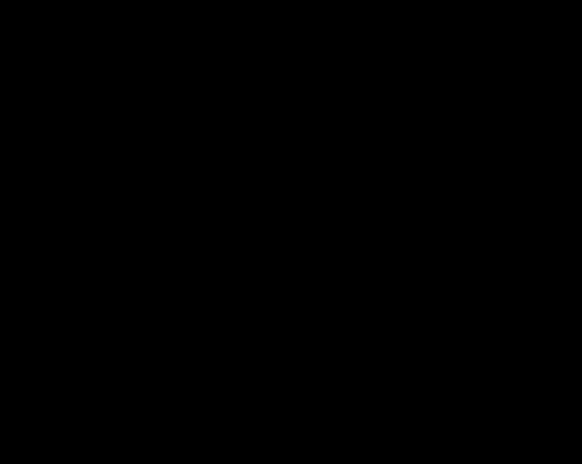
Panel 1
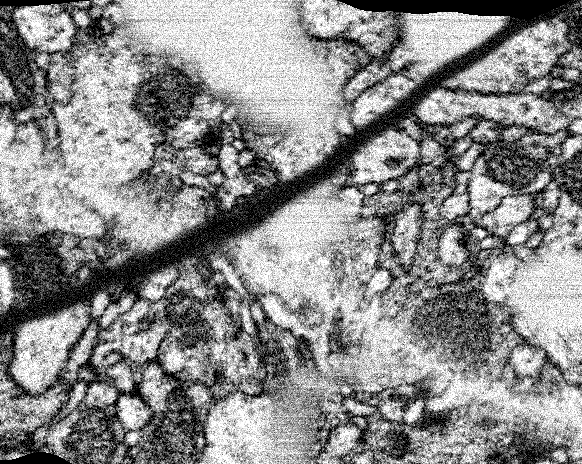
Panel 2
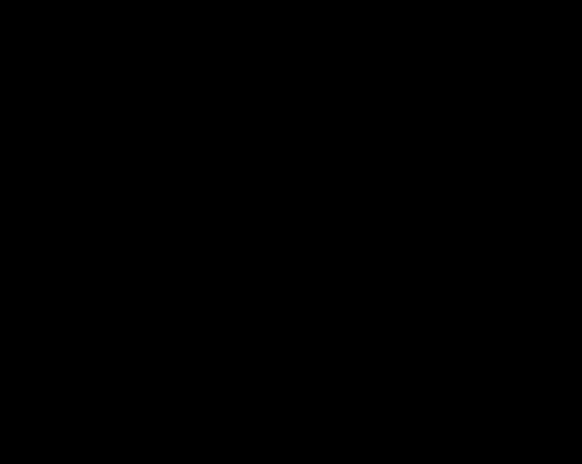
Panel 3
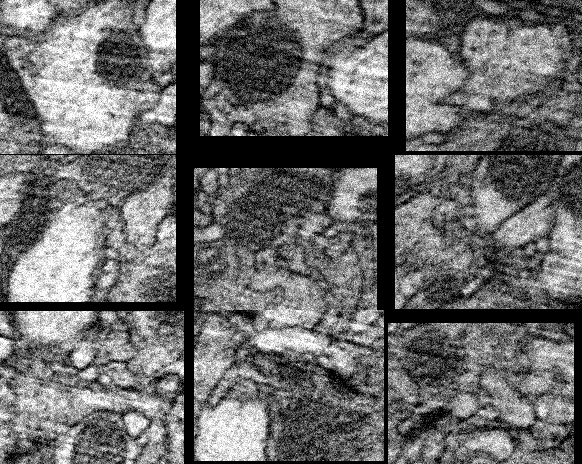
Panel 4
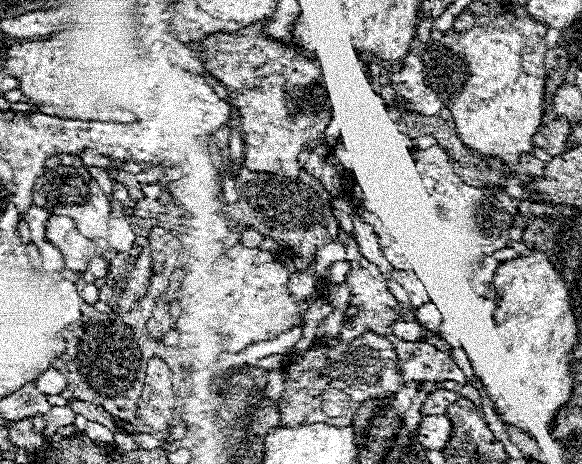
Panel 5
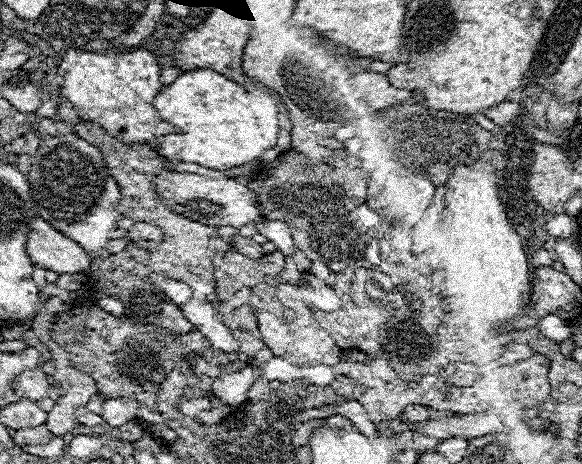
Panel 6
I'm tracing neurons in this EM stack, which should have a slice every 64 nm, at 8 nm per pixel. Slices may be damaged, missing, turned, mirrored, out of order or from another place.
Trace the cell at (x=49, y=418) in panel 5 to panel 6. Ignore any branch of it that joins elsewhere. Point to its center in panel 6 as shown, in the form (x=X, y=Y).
(x=118, y=412)

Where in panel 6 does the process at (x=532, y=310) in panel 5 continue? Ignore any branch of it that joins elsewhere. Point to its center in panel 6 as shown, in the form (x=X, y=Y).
(x=486, y=258)

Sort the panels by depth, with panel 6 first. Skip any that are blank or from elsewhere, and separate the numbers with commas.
6, 4, 2, 5

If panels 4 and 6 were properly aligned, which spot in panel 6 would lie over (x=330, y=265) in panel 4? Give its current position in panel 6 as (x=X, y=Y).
(x=254, y=266)

